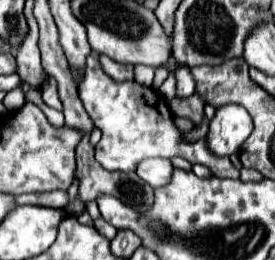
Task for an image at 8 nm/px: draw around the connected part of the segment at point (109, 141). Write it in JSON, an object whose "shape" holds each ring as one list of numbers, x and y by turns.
{"shape":[[89,54,87,64,79,76,79,98,83,100,89,118,103,134,99,144,95,146,95,158,105,170,131,172,145,158,181,156,191,164,207,166,217,178,239,178,239,170,231,164,231,160,213,156,207,150,205,140,181,142,181,132,175,128,167,100,161,96,161,92,147,86,139,86,137,82,111,80,103,72,99,58,93,54]]}

